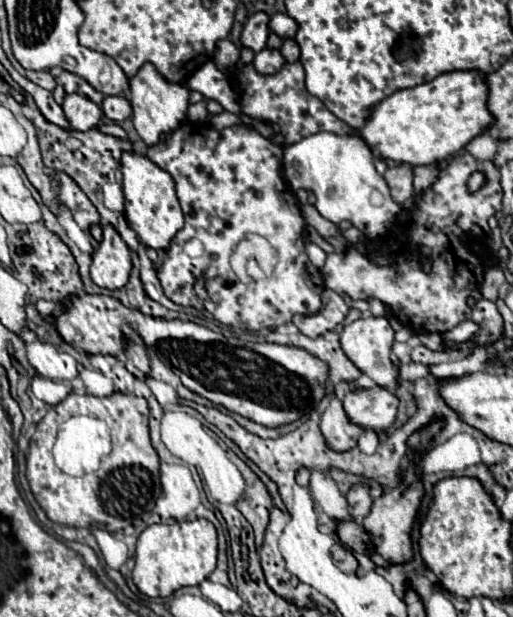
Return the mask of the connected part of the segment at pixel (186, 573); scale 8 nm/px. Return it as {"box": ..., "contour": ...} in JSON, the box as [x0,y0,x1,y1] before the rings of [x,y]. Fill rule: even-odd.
{"box":[132,518,218,598],"contour":[[[206,518],[180,524],[152,524],[136,544],[136,566],[132,580],[140,592],[150,598],[164,598],[182,586],[198,586],[216,568],[218,554],[217,531]]]}

